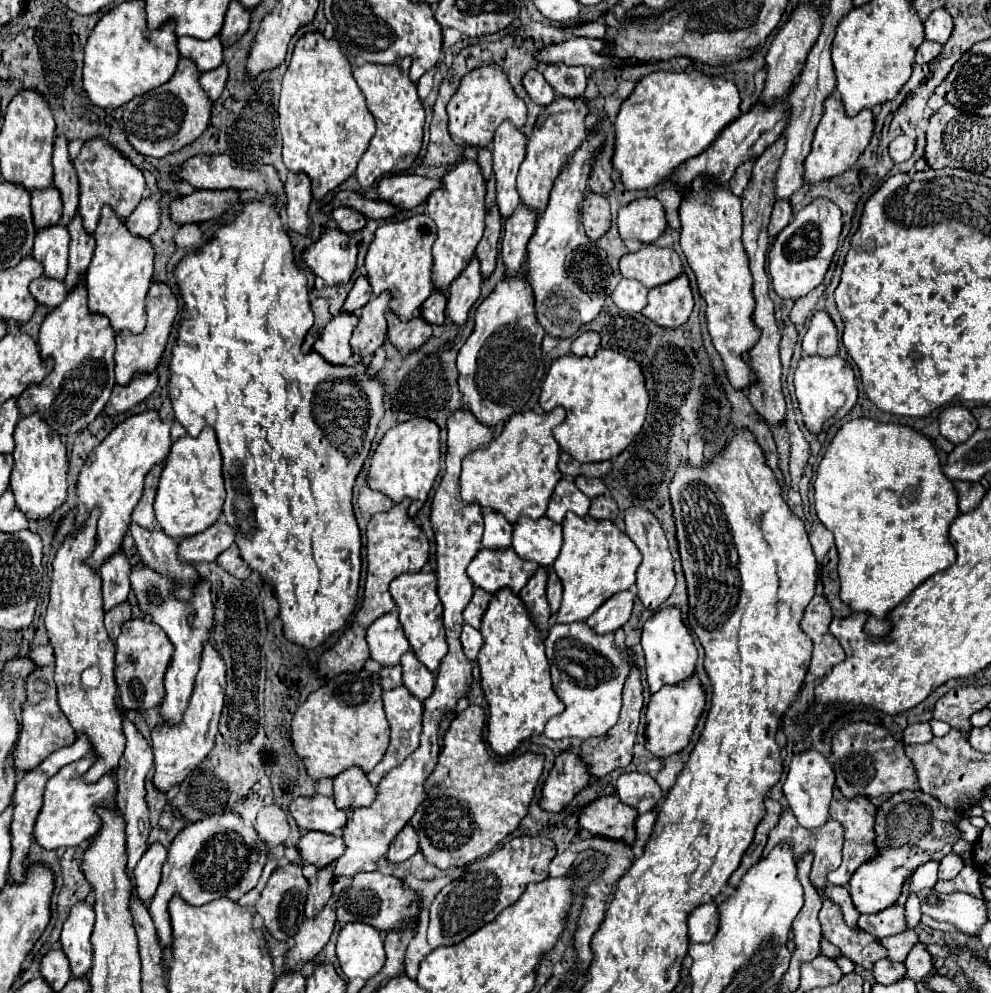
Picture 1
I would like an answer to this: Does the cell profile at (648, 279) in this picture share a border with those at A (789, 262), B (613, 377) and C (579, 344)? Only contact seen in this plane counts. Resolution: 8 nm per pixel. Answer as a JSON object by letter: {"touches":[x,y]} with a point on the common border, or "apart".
{"A":"apart","B":"apart","C":"apart"}

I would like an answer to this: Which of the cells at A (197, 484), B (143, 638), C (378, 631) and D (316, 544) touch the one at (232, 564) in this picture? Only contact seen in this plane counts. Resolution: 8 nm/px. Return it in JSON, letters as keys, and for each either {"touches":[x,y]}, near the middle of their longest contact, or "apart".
{"A":"apart","B":"apart","C":"apart","D":{"touches":[242,559]}}

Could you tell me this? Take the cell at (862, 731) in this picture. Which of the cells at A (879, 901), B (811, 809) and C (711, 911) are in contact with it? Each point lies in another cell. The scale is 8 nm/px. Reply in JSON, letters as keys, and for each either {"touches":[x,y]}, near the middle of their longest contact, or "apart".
{"A":{"touches":[901,790]},"B":{"touches":[833,771]},"C":"apart"}

